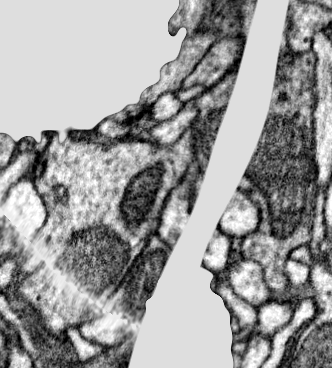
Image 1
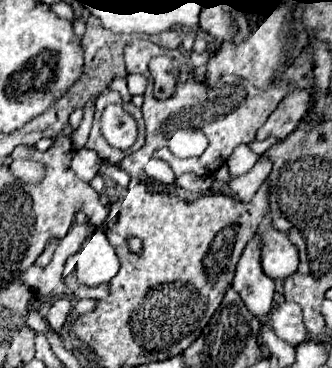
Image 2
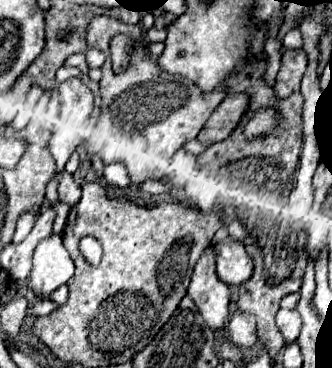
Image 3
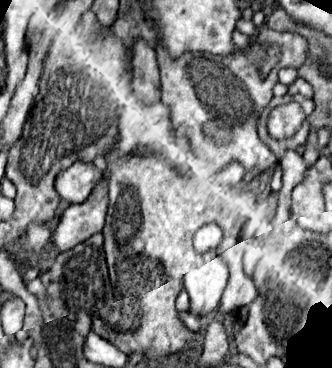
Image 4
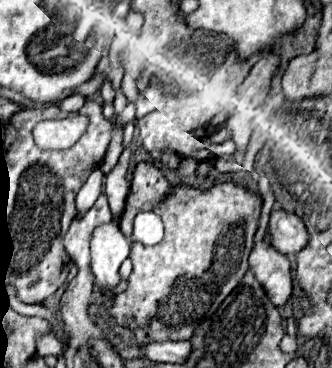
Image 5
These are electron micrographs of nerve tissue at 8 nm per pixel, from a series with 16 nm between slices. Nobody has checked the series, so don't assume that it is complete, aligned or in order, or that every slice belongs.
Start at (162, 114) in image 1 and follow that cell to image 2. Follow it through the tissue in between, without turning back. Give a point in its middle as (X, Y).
(242, 160)

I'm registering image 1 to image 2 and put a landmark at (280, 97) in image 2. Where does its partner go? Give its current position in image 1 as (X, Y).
(207, 46)

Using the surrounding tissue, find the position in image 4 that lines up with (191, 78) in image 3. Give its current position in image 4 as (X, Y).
(193, 48)

